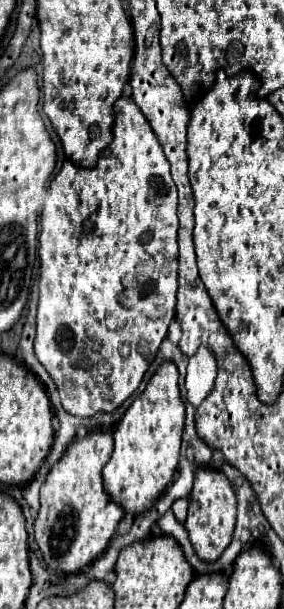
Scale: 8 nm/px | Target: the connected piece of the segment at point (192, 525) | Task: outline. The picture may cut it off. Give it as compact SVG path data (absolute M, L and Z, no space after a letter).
M197 469L195 485L189 497L189 513L185 519L185 529L189 533L193 549L197 549L197 557L209 561L217 561L221 553L233 539L235 531L235 515L237 515L237 499L227 481L227 477L217 469Z

